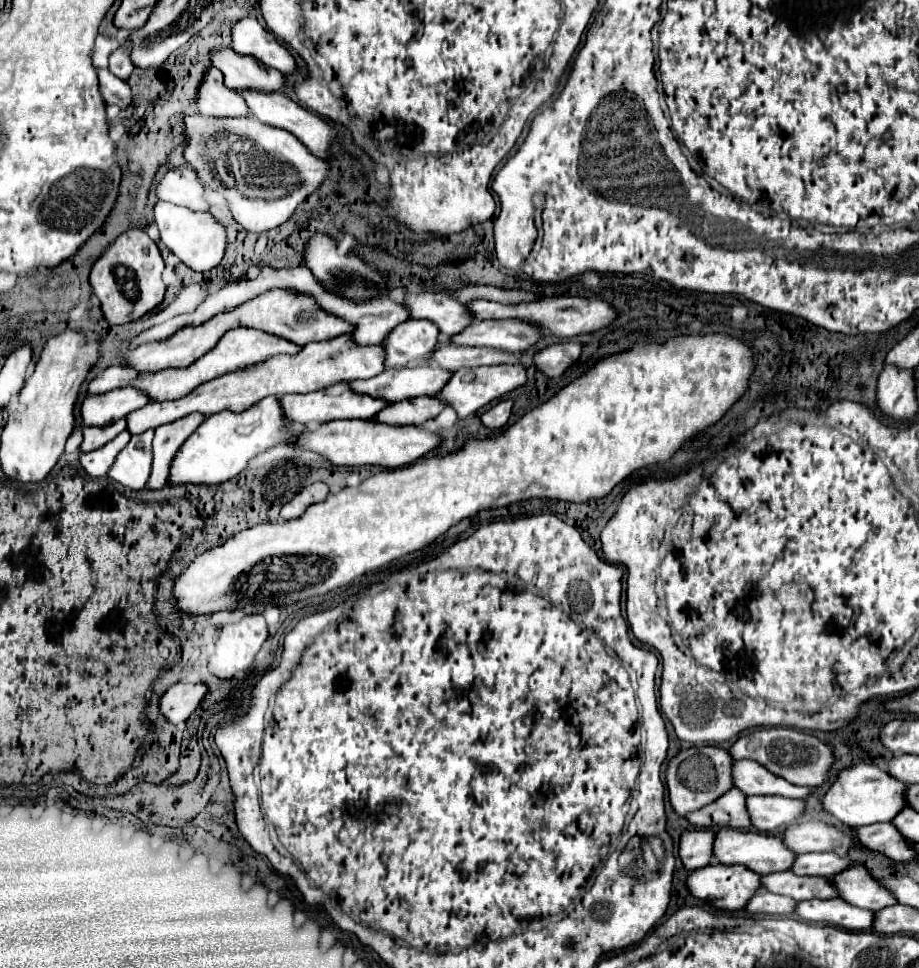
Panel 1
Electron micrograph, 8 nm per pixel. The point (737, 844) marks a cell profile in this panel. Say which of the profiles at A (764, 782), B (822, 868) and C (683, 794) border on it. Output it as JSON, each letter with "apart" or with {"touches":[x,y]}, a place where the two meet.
{"A":"apart","B":{"touches":[793,861]},"C":"apart"}

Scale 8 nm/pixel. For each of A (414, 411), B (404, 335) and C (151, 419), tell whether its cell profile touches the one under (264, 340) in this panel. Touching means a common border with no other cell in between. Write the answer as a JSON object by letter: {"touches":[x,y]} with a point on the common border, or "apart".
{"A":"apart","B":"apart","C":{"touches":[228,372]}}

